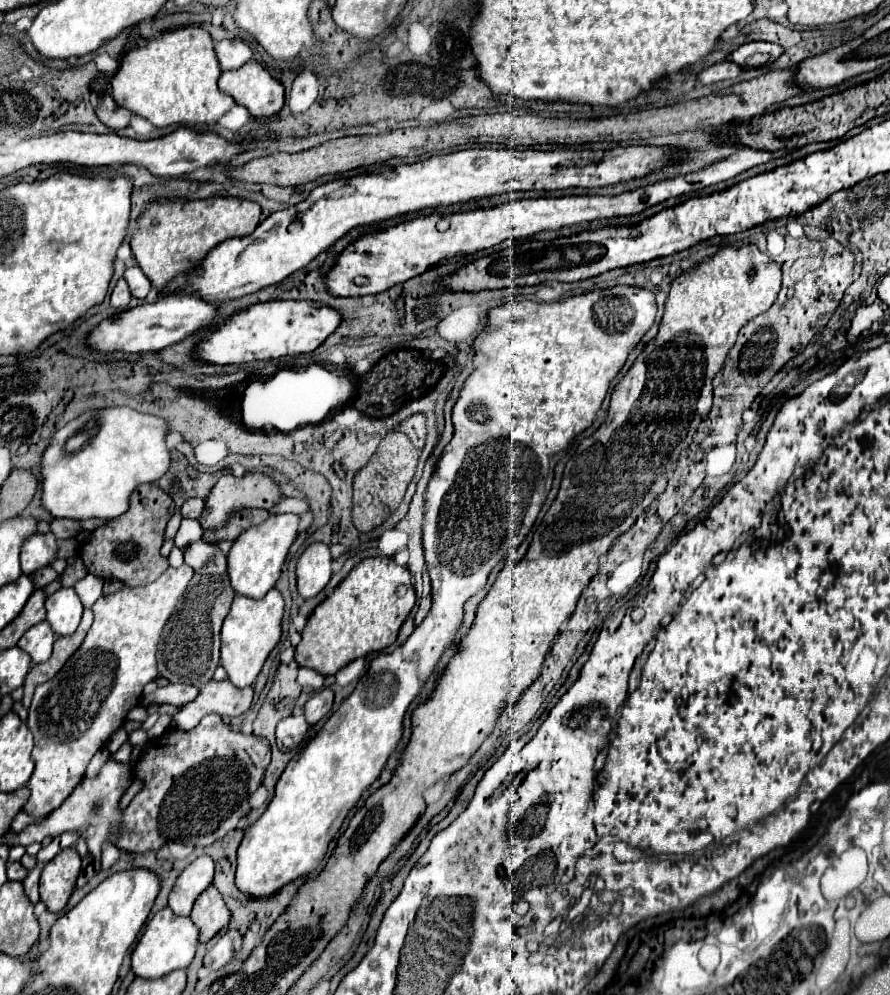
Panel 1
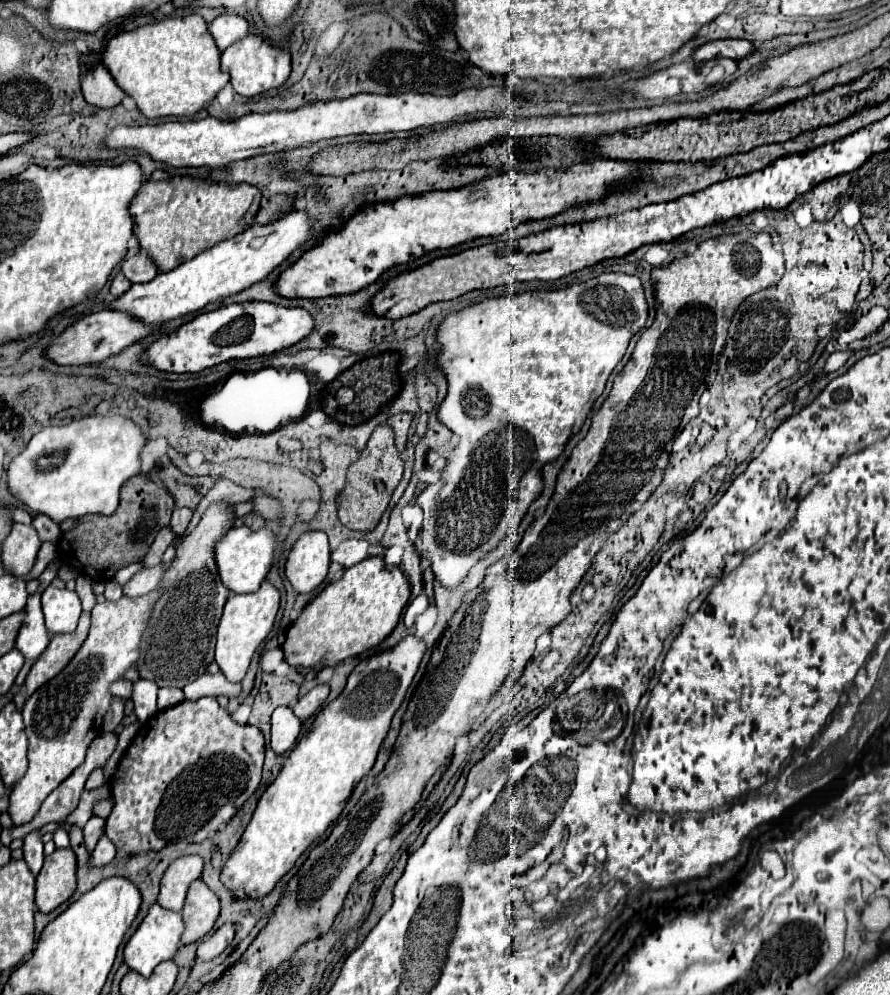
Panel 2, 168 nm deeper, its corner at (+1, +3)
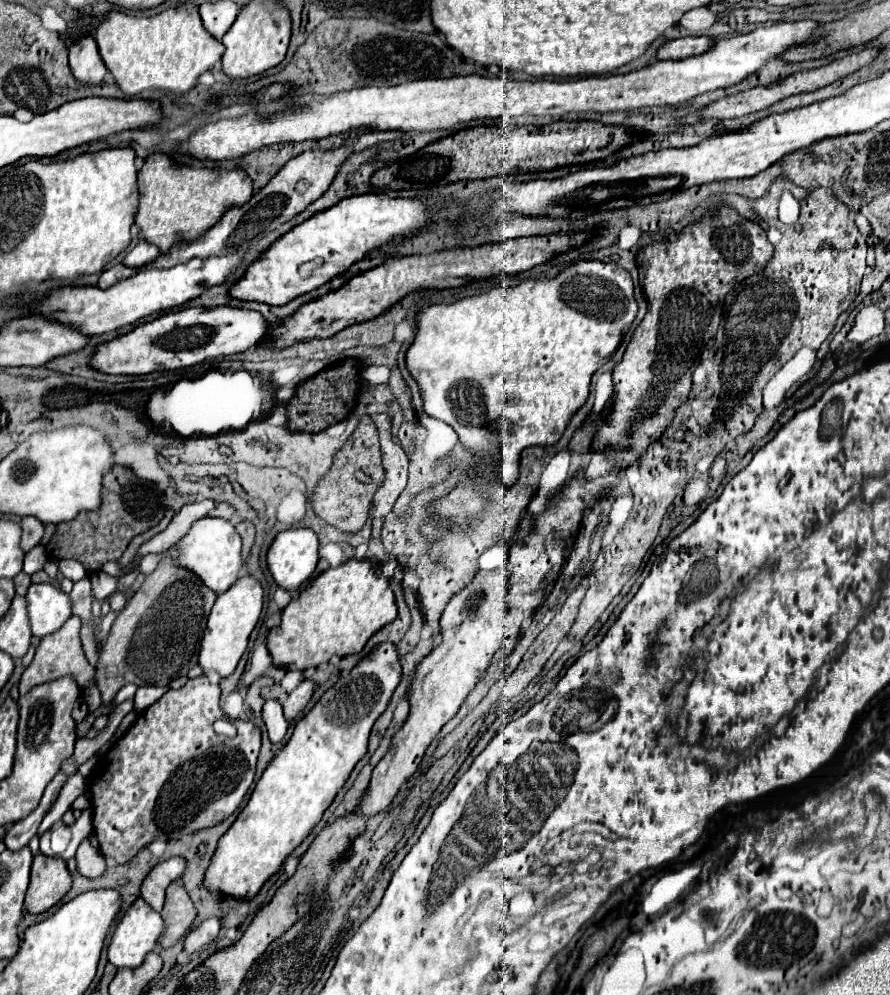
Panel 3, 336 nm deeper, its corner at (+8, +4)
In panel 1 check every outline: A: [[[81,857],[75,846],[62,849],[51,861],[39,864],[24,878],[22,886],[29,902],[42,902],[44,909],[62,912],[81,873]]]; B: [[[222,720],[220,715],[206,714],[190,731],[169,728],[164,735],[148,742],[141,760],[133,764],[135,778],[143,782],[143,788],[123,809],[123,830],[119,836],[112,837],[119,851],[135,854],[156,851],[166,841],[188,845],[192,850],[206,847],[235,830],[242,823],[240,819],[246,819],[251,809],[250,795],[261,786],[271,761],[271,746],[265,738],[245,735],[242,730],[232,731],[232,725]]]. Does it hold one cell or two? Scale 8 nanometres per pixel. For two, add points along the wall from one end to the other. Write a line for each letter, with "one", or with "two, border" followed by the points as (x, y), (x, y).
A: two, border (43, 864), (38, 880), (38, 895), (41, 900)
B: one

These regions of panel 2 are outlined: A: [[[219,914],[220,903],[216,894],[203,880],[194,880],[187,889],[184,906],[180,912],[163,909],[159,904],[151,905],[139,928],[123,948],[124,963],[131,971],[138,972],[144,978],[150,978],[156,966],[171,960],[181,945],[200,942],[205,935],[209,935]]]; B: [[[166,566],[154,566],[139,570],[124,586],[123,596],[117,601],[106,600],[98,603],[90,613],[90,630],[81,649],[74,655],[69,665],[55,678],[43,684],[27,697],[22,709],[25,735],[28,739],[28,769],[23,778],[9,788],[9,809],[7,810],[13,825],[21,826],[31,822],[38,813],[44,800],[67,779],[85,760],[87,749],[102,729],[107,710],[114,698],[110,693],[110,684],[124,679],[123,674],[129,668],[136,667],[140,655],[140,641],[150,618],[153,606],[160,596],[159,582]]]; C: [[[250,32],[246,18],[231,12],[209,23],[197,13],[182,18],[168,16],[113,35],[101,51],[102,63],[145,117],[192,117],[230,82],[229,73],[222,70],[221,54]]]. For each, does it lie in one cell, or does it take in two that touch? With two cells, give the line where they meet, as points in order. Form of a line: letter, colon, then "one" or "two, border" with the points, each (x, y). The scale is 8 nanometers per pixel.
A: two, border (180, 912), (183, 931), (179, 941), (182, 944)
B: two, border (157, 589), (155, 588), (134, 598), (123, 595)
C: two, border (208, 23), (208, 31), (215, 45), (222, 52)

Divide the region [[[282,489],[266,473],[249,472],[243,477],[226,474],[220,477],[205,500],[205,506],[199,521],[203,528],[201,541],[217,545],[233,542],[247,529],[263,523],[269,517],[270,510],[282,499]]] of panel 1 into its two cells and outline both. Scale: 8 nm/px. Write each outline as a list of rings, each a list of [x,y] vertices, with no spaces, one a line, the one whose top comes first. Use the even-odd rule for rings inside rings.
[[[249,472],[243,477],[226,474],[220,477],[205,500],[205,506],[199,518],[201,527],[203,530],[219,528],[223,526],[228,516],[239,509],[262,508],[270,511],[282,499],[282,495],[280,485],[266,473]]]
[[[262,508],[239,509],[225,519],[223,526],[204,530],[201,541],[213,545],[236,541],[247,529],[263,523],[269,514],[269,510]]]

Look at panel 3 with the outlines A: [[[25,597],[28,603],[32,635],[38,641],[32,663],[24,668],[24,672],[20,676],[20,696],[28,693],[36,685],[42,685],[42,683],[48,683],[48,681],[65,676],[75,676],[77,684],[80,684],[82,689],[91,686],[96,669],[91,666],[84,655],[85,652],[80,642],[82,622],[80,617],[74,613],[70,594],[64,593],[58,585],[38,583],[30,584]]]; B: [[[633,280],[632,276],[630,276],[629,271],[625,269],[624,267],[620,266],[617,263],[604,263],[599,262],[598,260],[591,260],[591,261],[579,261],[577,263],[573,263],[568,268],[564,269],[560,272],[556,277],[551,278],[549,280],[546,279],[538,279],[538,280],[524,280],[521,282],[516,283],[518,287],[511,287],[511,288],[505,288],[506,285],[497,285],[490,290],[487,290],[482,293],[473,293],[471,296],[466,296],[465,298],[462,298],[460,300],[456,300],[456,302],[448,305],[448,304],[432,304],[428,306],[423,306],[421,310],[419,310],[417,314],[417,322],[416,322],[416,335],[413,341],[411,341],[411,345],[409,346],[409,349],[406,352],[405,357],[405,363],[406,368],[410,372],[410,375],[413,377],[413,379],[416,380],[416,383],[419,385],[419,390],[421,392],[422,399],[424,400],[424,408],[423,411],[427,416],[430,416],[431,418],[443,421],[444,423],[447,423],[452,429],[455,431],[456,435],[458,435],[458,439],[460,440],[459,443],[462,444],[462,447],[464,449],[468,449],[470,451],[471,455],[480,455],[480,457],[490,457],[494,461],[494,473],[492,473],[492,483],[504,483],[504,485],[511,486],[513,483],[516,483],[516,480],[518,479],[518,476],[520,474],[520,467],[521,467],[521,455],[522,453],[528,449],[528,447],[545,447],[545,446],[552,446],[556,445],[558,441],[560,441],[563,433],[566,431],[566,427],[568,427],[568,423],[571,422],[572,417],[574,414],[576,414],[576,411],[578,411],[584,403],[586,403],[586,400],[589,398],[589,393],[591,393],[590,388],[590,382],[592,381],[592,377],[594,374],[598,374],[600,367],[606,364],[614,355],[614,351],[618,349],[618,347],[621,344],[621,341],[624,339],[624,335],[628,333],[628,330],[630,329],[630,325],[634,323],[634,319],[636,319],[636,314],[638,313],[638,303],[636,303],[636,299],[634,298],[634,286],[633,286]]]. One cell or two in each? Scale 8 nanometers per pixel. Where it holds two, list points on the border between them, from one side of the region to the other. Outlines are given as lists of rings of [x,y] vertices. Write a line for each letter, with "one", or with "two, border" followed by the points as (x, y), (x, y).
A: two, border (74, 613), (61, 627), (37, 639)
B: one

